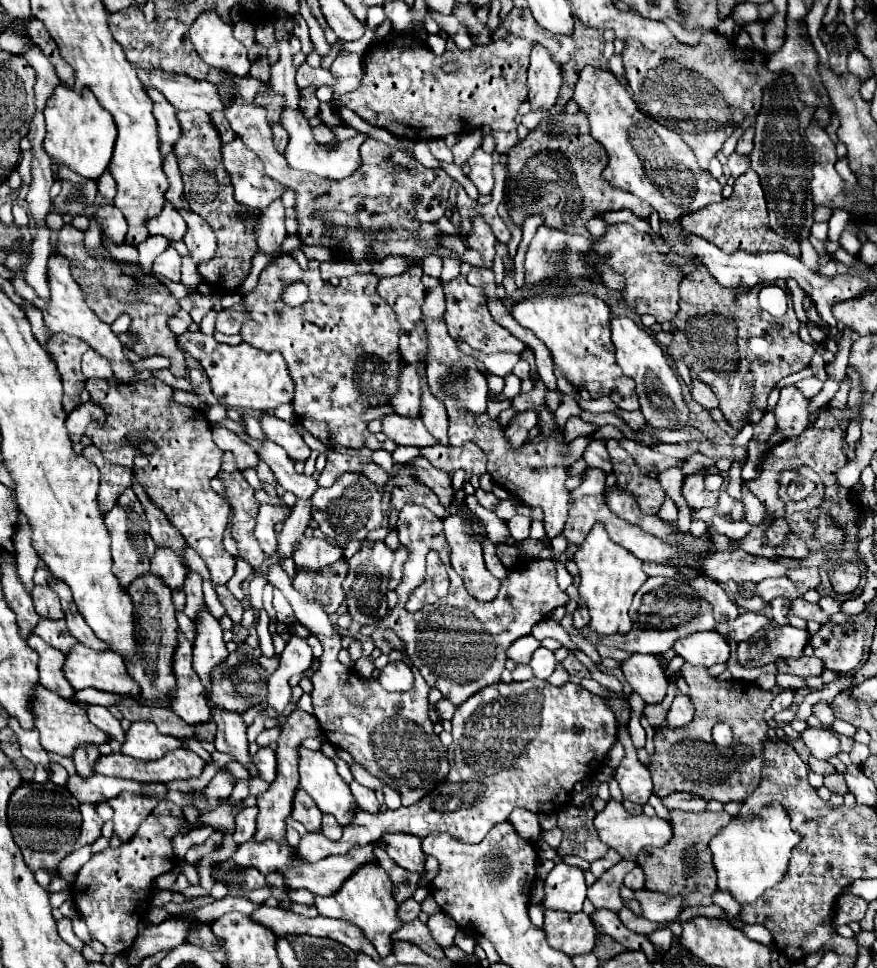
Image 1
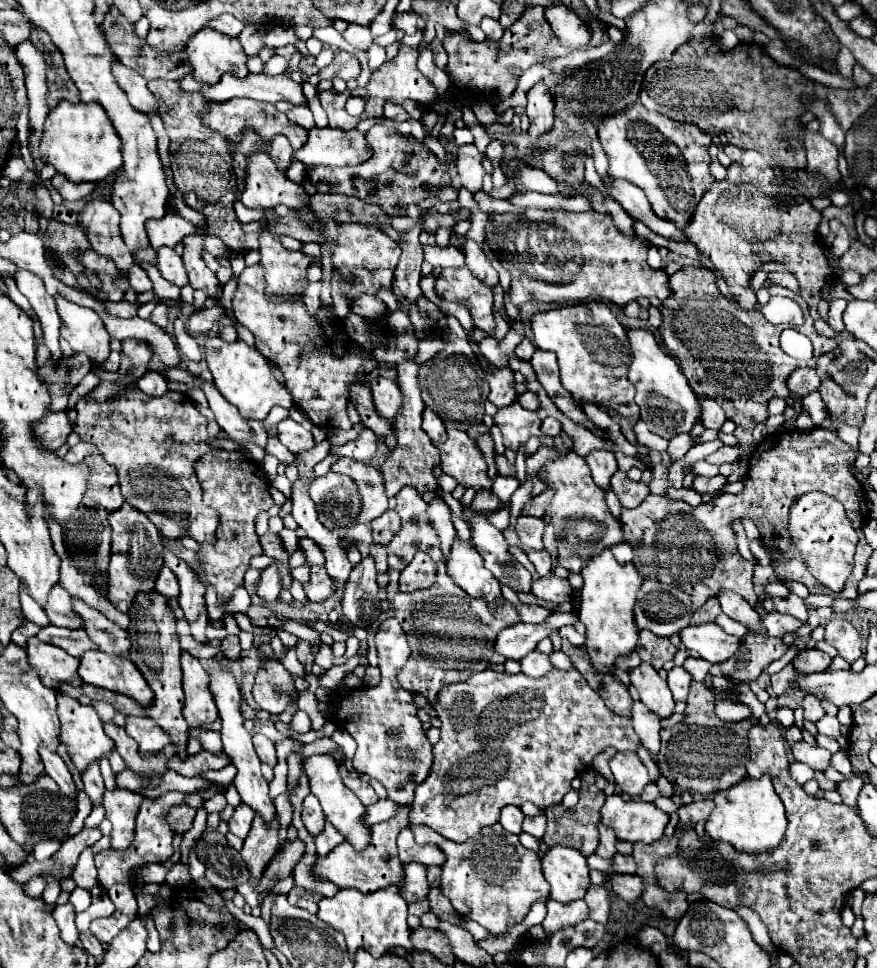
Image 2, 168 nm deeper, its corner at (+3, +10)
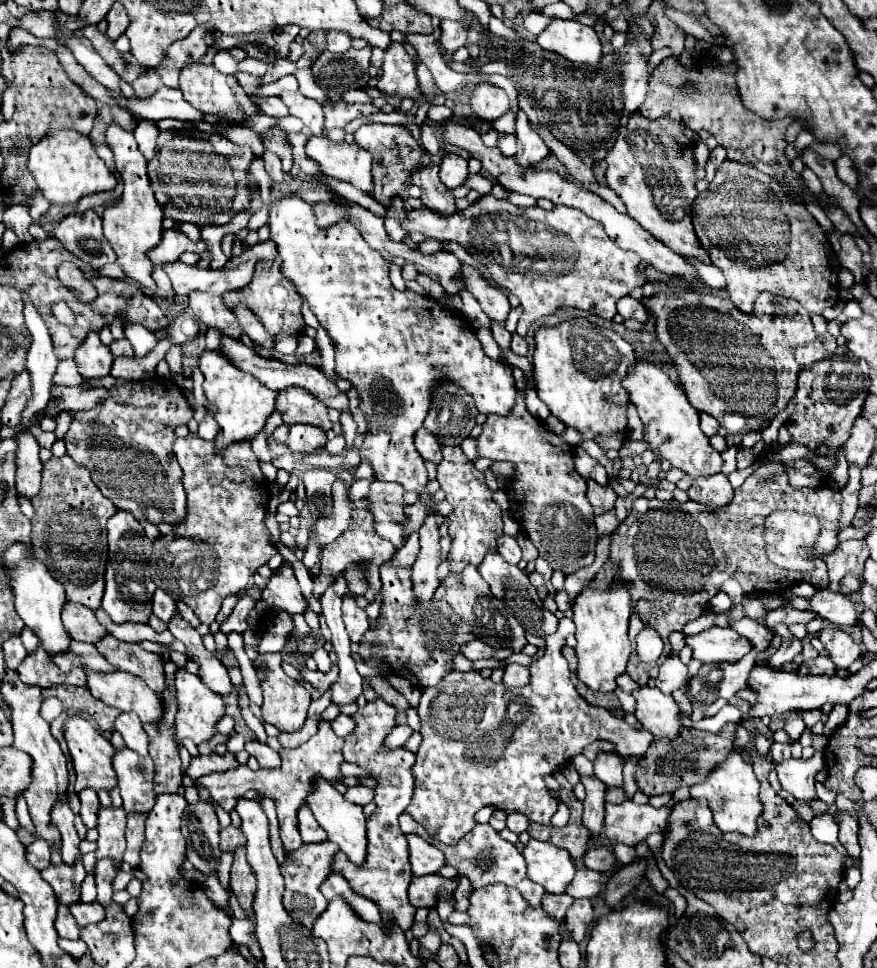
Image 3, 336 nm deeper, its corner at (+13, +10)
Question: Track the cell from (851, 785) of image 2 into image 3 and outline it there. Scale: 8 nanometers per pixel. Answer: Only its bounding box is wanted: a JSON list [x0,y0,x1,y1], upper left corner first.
[839,815,861,863]

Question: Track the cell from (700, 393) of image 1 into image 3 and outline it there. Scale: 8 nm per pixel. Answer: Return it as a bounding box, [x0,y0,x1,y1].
[701,413,719,437]

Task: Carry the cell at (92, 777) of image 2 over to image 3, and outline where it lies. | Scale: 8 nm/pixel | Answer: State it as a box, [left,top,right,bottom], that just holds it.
[79,789,99,829]

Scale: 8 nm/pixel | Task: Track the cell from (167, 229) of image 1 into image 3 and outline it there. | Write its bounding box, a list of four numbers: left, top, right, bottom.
[149,229,207,265]

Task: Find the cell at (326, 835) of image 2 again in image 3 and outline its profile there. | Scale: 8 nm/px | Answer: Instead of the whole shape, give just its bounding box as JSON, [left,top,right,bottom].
[281,841,339,929]

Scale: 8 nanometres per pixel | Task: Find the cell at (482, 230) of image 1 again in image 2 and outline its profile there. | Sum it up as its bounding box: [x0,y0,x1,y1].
[463,239,497,287]

